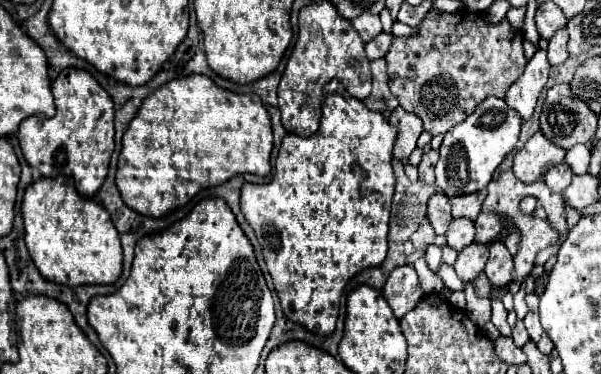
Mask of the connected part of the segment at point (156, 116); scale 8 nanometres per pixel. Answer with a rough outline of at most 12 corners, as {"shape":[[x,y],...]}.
{"shape":[[205,75],[145,97],[115,183],[165,217],[201,189],[271,173],[259,95]]}

